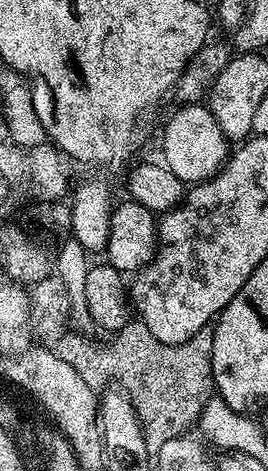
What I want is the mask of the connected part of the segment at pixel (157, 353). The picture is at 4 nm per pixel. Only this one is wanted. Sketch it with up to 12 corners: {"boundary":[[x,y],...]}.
{"boundary":[[129,319],[103,349],[68,331],[54,352],[100,387],[116,380],[146,451],[199,422],[212,334],[158,343]]}

